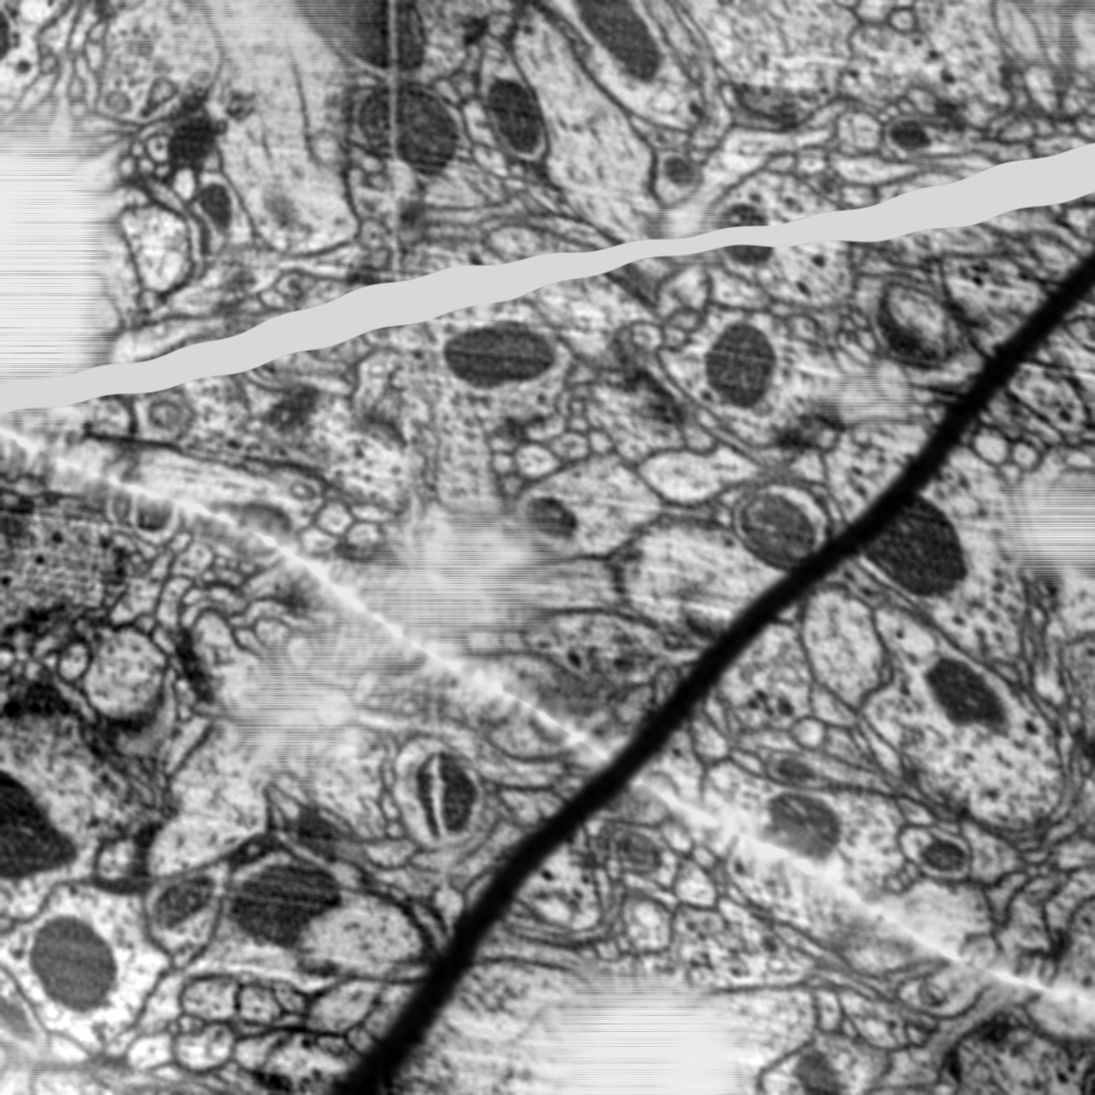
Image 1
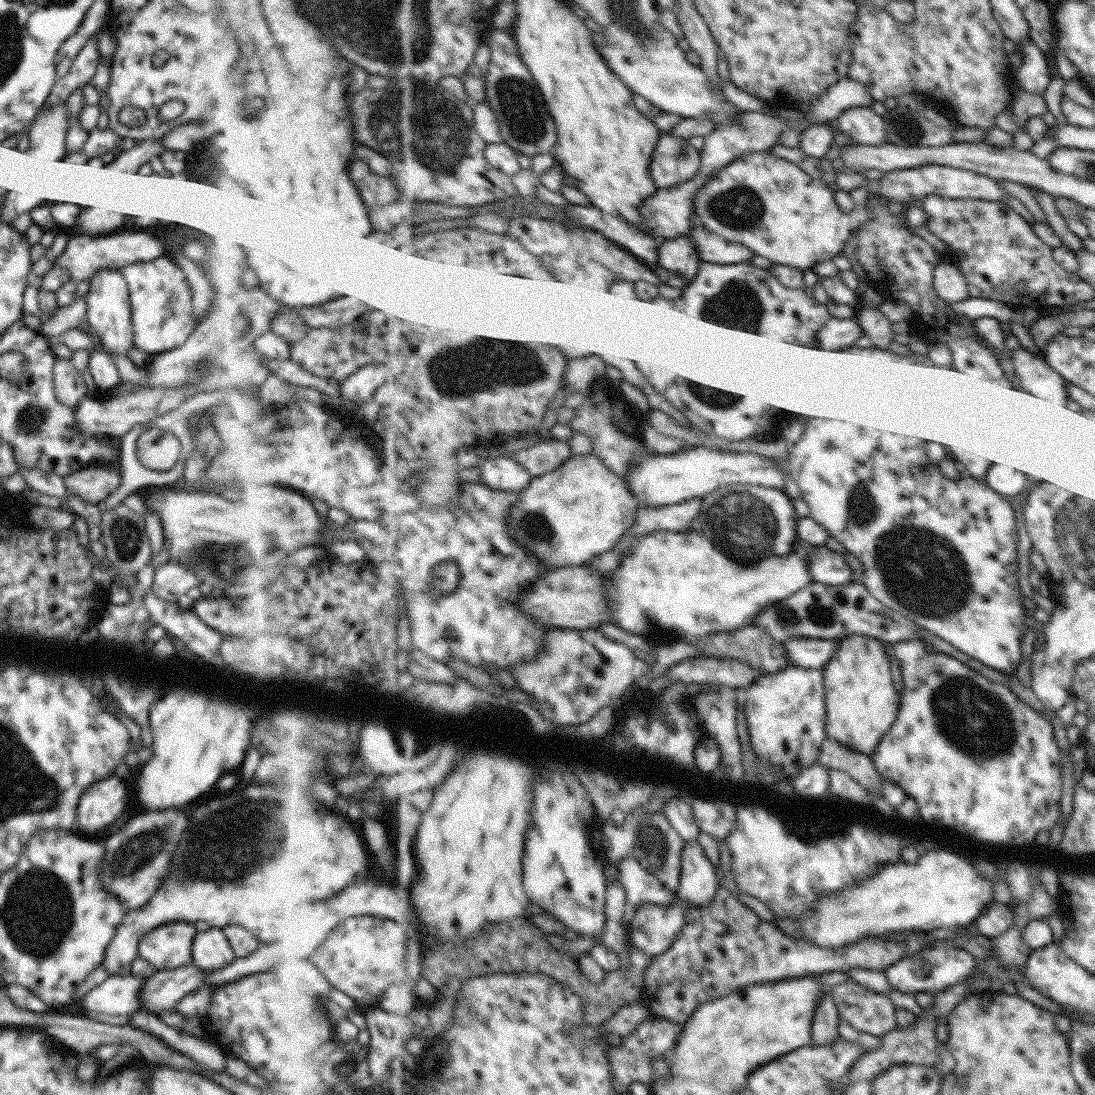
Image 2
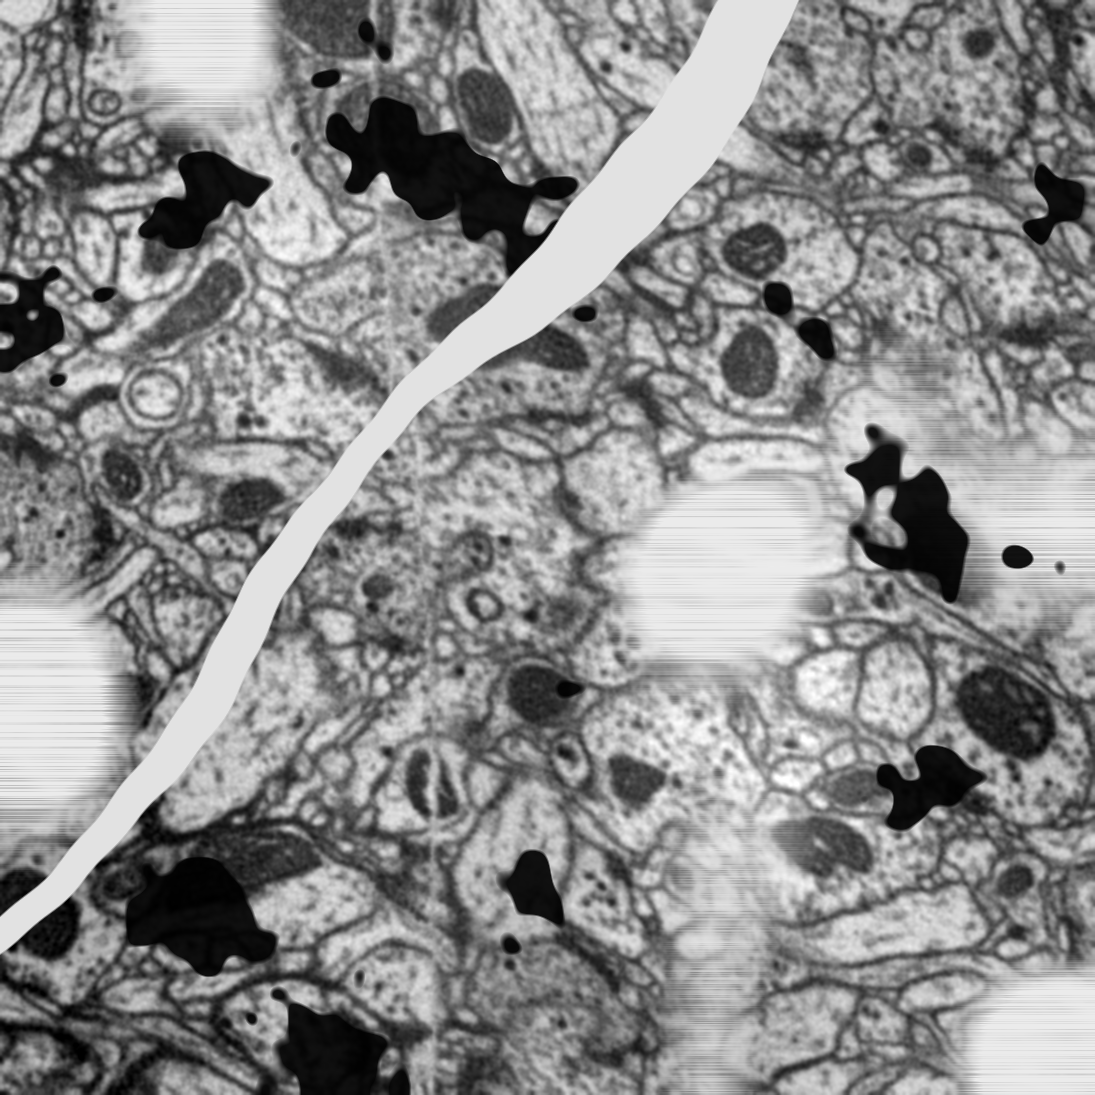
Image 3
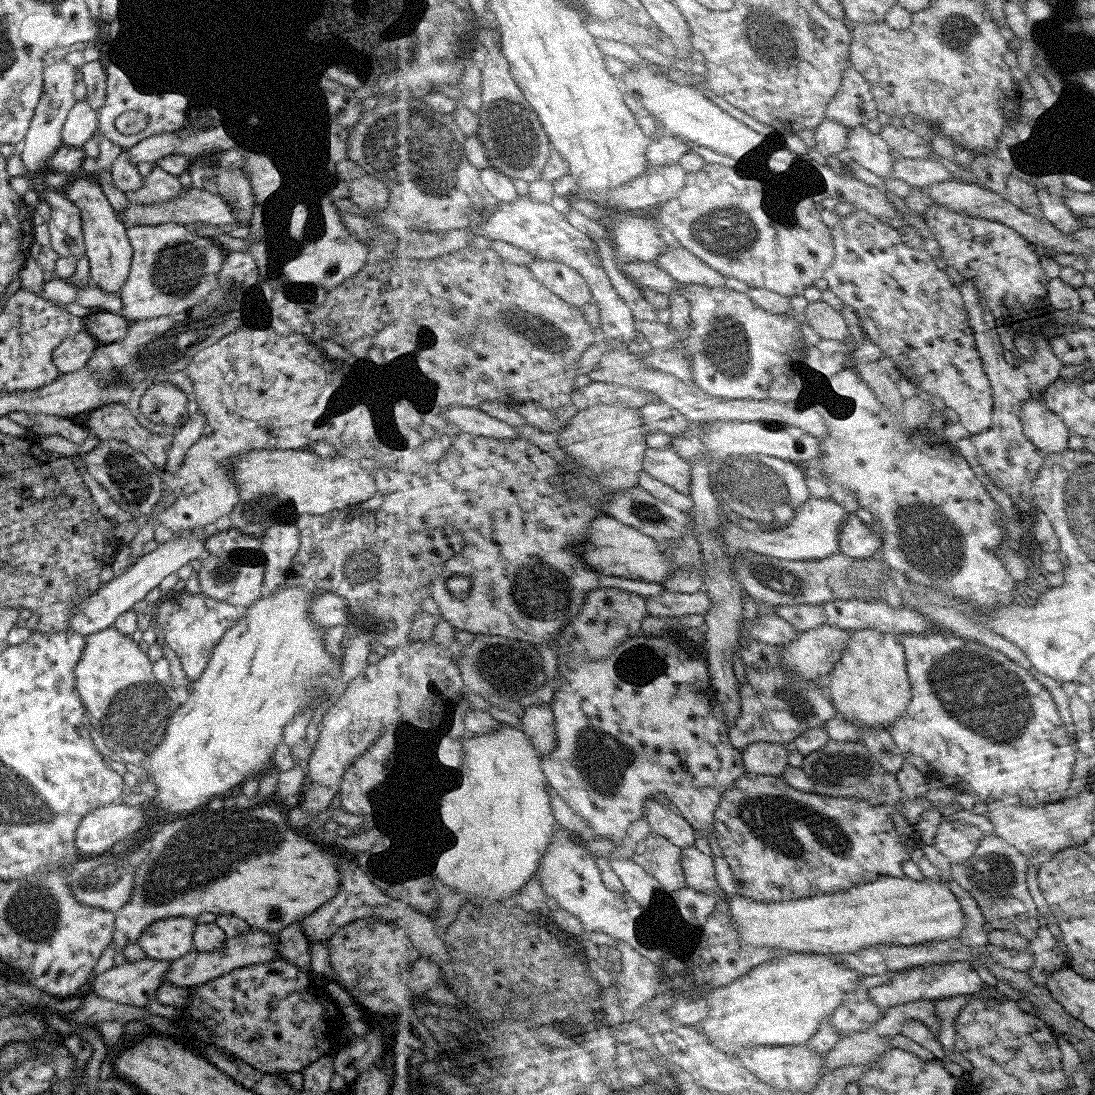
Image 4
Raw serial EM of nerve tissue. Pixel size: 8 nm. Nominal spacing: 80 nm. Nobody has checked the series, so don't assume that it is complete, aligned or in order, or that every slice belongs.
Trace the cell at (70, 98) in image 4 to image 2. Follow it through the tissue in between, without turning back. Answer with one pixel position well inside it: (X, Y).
(46, 149)

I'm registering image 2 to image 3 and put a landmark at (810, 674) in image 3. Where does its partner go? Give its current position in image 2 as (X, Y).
(775, 696)

